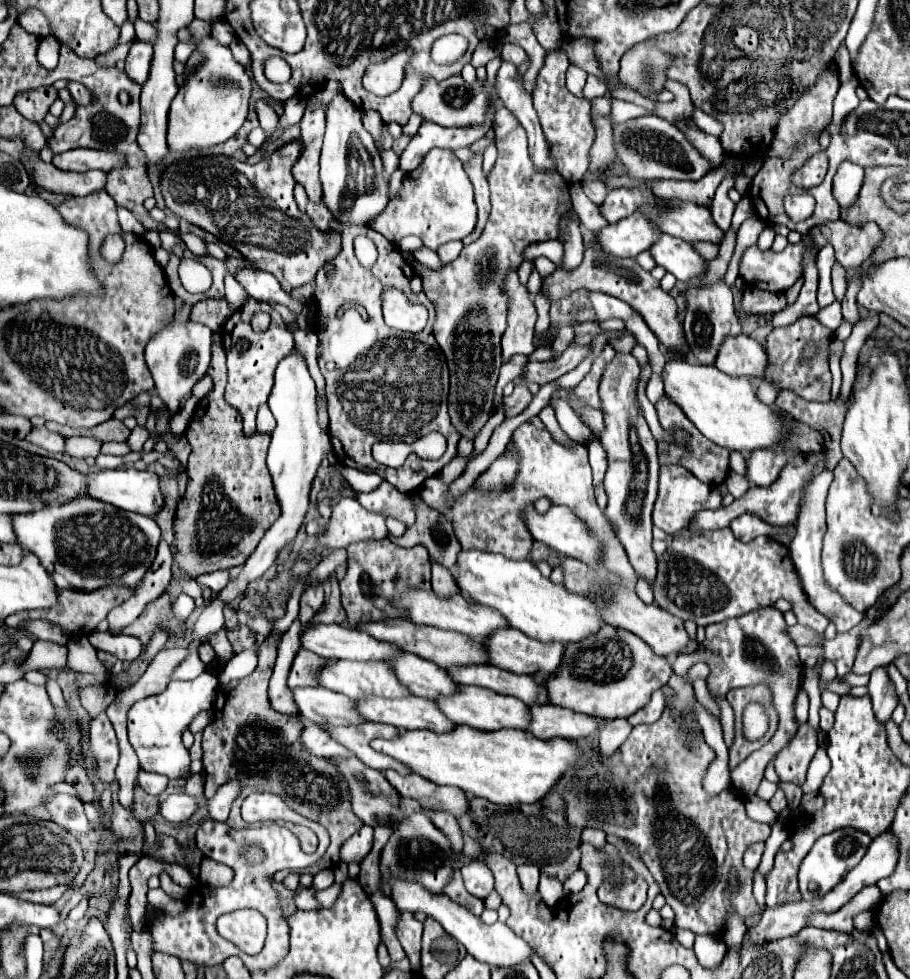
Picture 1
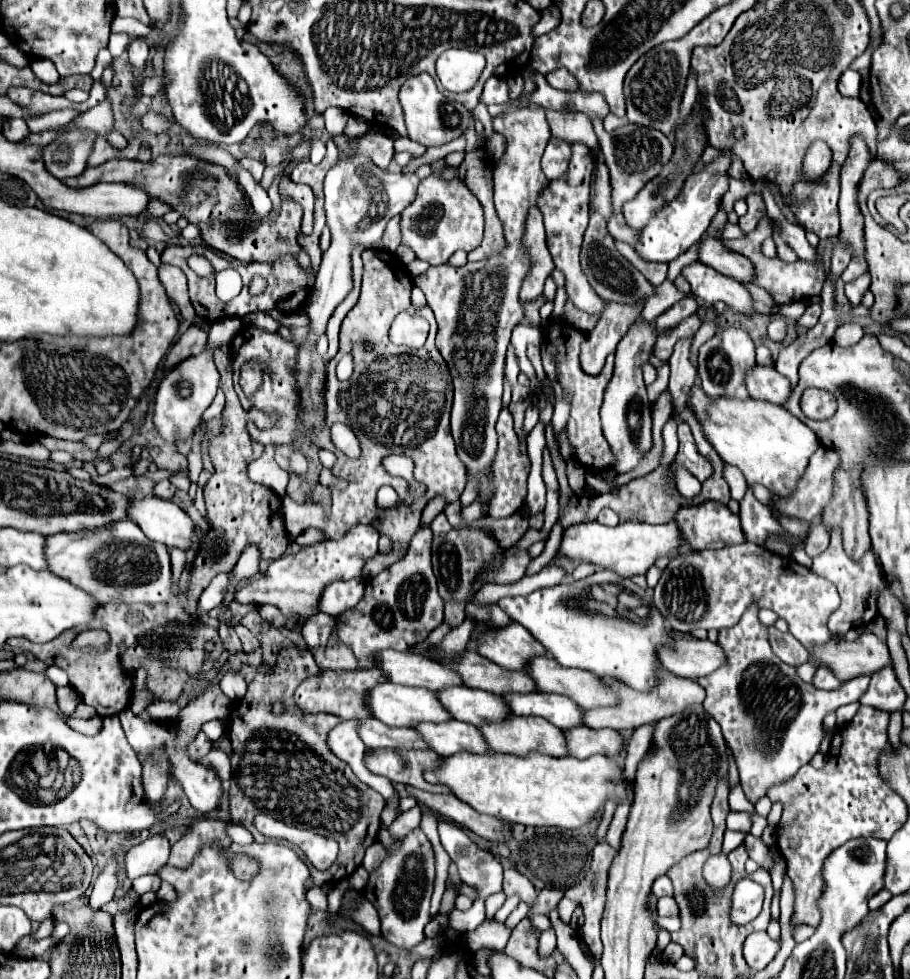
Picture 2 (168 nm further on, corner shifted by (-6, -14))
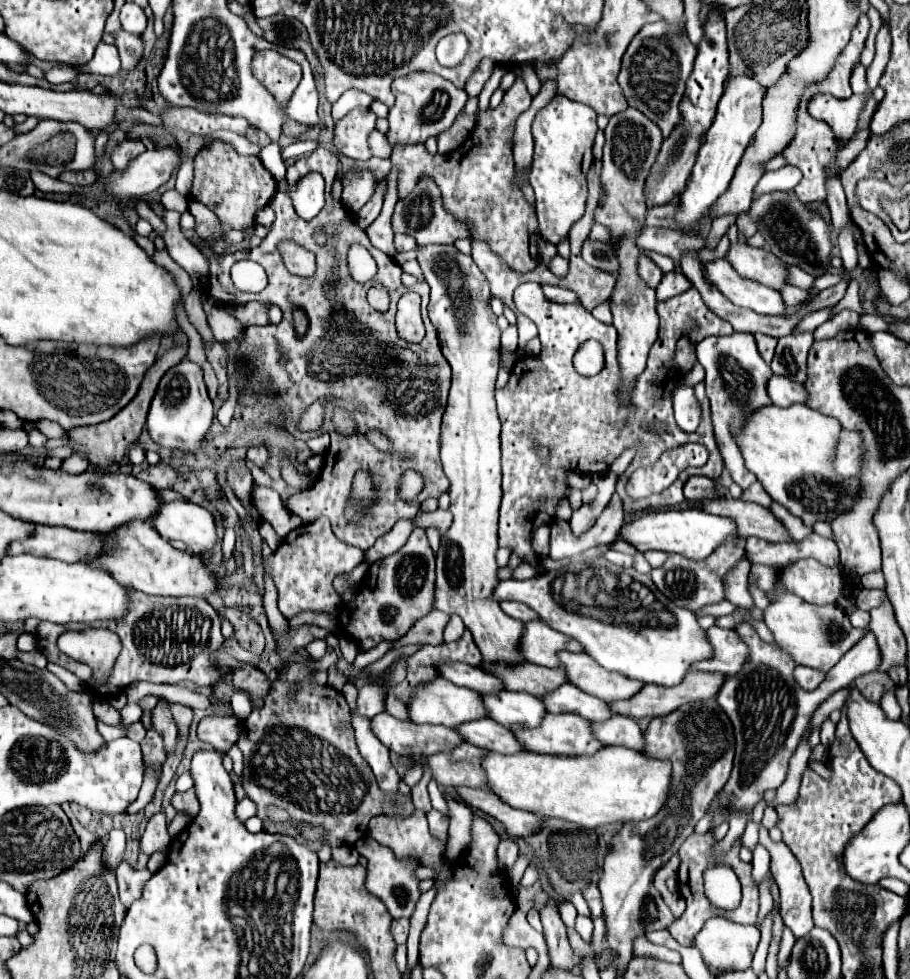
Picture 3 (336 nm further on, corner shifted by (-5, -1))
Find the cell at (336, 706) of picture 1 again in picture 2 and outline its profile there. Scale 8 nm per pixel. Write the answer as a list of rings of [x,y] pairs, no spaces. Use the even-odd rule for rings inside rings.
[[[376,718],[360,720],[360,738],[370,750],[380,748],[406,748],[406,750],[426,750],[424,738],[412,728],[392,728]]]

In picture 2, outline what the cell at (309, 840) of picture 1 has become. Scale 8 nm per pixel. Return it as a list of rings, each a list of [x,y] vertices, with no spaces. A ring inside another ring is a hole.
[[[284,650],[278,658],[276,668],[272,668],[272,672],[260,672],[252,680],[244,700],[236,702],[232,708],[232,724],[230,724],[228,734],[224,734],[220,740],[213,743],[214,749],[228,752],[230,760],[232,760],[232,786],[230,786],[232,820],[246,826],[254,834],[256,842],[267,843],[270,841],[254,828],[254,816],[262,814],[262,812],[272,812],[268,808],[274,808],[274,814],[278,812],[278,818],[286,824],[294,824],[298,828],[306,828],[306,830],[312,830],[318,834],[334,834],[334,838],[338,840],[340,852],[338,852],[338,860],[330,868],[332,873],[323,873],[308,864],[311,868],[309,889],[325,884],[327,881],[340,880],[342,876],[348,878],[362,864],[366,848],[376,842],[376,836],[380,830],[380,814],[384,810],[384,798],[376,790],[372,790],[370,786],[360,782],[354,776],[354,772],[350,770],[350,766],[346,762],[342,762],[340,758],[336,758],[332,754],[330,746],[326,746],[326,738],[328,738],[330,730],[340,722],[338,716],[320,712],[320,714],[310,714],[308,718],[302,718],[300,712],[294,710],[292,706],[286,708],[286,712],[282,716],[272,714],[272,704],[276,700],[290,698],[294,694],[298,682],[302,682],[302,678],[308,678],[310,674],[318,674],[318,670],[320,668],[316,666],[316,662],[308,650],[302,654],[298,650]]]

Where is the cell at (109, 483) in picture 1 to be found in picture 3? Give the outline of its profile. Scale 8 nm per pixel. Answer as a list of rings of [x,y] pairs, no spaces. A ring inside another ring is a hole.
[[[181,499],[161,503],[157,513],[151,517],[151,523],[163,539],[179,539],[197,555],[209,551],[217,539],[211,511]]]

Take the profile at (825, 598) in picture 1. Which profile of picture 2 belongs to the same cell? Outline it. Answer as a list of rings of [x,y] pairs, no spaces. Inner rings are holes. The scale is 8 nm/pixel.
[[[820,520],[812,522],[810,534],[808,534],[804,543],[805,550],[811,558],[822,554],[822,552],[828,548],[830,544],[830,536],[828,536],[828,532],[826,532],[826,528],[824,528],[824,524],[822,524]]]

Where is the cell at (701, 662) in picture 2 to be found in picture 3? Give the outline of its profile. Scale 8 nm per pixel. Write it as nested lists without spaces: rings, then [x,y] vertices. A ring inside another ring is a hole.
[[[711,627],[707,629],[707,641],[713,647],[713,657],[693,663],[693,669],[697,671],[719,671],[723,675],[733,675],[741,669],[743,661],[749,659],[749,649],[741,643],[735,631]]]

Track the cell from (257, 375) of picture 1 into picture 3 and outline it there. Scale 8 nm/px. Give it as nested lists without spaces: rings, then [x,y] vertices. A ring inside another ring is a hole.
[[[319,147],[311,155],[305,155],[297,159],[293,165],[287,167],[287,181],[295,183],[303,175],[317,171],[325,177],[325,199],[327,205],[321,209],[311,221],[301,219],[291,199],[285,193],[275,193],[273,201],[269,203],[275,211],[275,221],[271,225],[269,235],[261,241],[257,249],[249,251],[237,251],[237,253],[217,253],[209,247],[199,247],[201,253],[209,259],[209,273],[205,291],[217,303],[237,303],[237,301],[269,301],[273,305],[279,305],[283,311],[283,321],[279,325],[267,325],[267,327],[247,327],[245,339],[239,343],[237,349],[237,371],[245,383],[245,389],[241,393],[241,405],[253,407],[265,391],[259,391],[257,379],[269,383],[275,391],[275,397],[279,399],[279,407],[287,409],[287,417],[283,421],[283,427],[295,437],[295,439],[309,439],[309,433],[299,433],[295,429],[297,417],[303,409],[307,409],[311,403],[321,401],[327,407],[349,407],[351,415],[357,423],[357,435],[351,441],[339,441],[337,433],[331,429],[331,409],[325,409],[325,421],[321,429],[313,435],[319,435],[321,431],[329,431],[335,435],[331,441],[331,447],[337,449],[337,475],[321,475],[309,489],[295,493],[287,499],[287,507],[291,513],[299,515],[303,523],[313,523],[319,517],[327,517],[331,521],[333,533],[363,551],[373,547],[373,543],[389,533],[397,519],[401,517],[415,517],[419,513],[419,505],[427,497],[439,497],[449,489],[449,479],[443,473],[439,449],[441,449],[441,417],[445,413],[447,405],[447,393],[451,387],[451,367],[447,359],[443,357],[437,341],[437,331],[431,325],[431,321],[425,321],[427,335],[419,345],[405,343],[395,333],[395,307],[401,293],[407,291],[407,287],[401,283],[401,267],[395,263],[393,257],[385,255],[383,251],[375,249],[365,235],[363,229],[357,229],[353,225],[353,215],[345,213],[345,207],[339,201],[331,199],[331,183],[335,181],[339,169],[339,159],[333,151]],[[325,231],[327,245],[315,243],[315,233]],[[283,239],[293,239],[301,247],[309,249],[316,257],[316,271],[310,277],[291,275],[277,251],[277,243]],[[353,243],[365,245],[367,251],[377,261],[377,275],[373,283],[383,283],[383,287],[389,293],[389,311],[381,313],[373,309],[367,301],[367,291],[371,283],[357,283],[349,275],[347,265],[347,251]],[[241,259],[253,259],[257,261],[269,275],[269,285],[261,293],[243,293],[239,291],[229,275],[229,269],[235,261]],[[301,309],[305,311],[309,319],[307,333],[303,337],[297,337],[293,329],[293,311]],[[377,429],[385,433],[391,441],[393,453],[379,451],[369,439],[367,431]],[[407,469],[417,469],[425,477],[423,491],[413,501],[403,501],[397,495],[397,481]],[[357,471],[369,471],[373,489],[377,493],[375,501],[369,503],[359,515],[357,521],[345,519],[345,509],[351,505],[351,485]]]

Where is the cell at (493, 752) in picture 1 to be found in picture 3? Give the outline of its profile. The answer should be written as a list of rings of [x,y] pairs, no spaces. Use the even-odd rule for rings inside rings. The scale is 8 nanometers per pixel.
[[[601,747],[593,755],[573,755],[573,757],[539,755],[531,751],[521,751],[513,755],[487,753],[481,759],[481,767],[487,775],[487,789],[493,791],[497,797],[501,797],[503,803],[515,809],[537,813],[537,817],[559,817],[585,829],[653,817],[657,809],[665,803],[665,791],[669,787],[671,777],[667,761],[653,761],[643,753],[627,747]]]

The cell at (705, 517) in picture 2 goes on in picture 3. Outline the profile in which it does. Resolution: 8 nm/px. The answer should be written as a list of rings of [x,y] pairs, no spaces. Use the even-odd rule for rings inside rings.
[[[711,499],[703,501],[703,511],[729,517],[737,525],[739,537],[747,539],[751,535],[765,539],[765,541],[791,541],[783,525],[773,517],[773,513],[757,503],[743,501],[743,499]]]

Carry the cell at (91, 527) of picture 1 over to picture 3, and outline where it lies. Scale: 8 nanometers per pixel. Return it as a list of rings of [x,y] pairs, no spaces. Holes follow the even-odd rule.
[[[129,521],[121,525],[121,529],[113,529],[99,537],[105,541],[105,551],[95,557],[87,557],[85,563],[97,569],[105,569],[119,585],[127,589],[143,591],[147,595],[195,595],[205,597],[207,593],[217,589],[217,583],[211,579],[203,561],[187,551],[177,551],[165,541],[149,521]]]

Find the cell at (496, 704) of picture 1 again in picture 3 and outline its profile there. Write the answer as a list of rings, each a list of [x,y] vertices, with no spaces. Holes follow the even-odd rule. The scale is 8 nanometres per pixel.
[[[545,713],[539,727],[517,729],[513,735],[525,751],[547,755],[595,753],[603,745],[589,733],[589,721],[577,715]]]

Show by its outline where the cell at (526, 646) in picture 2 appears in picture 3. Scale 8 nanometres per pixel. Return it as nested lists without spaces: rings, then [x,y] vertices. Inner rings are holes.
[[[543,621],[525,623],[523,635],[519,639],[519,655],[535,665],[543,667],[559,667],[557,651],[581,651],[581,645],[563,633],[555,633]]]

